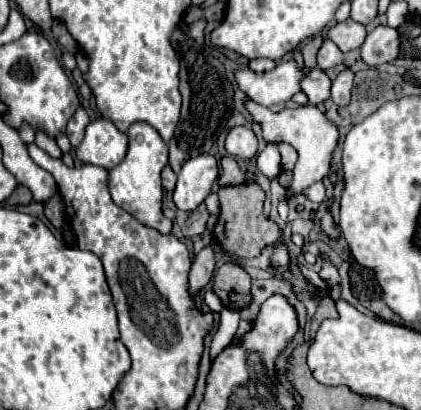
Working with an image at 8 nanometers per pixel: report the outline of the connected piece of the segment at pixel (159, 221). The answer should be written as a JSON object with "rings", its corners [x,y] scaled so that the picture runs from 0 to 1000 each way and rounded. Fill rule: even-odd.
{"rings":[[[318,300],[304,315],[304,339],[309,354],[304,354],[299,388],[280,407],[261,412],[257,427],[261,476],[271,495],[280,495],[280,505],[304,515],[337,549],[366,554],[394,573],[409,563],[409,539],[385,524],[390,461],[380,446],[380,422],[399,402],[399,354],[385,344],[375,320],[366,320],[366,310],[356,310],[352,300]]]}

